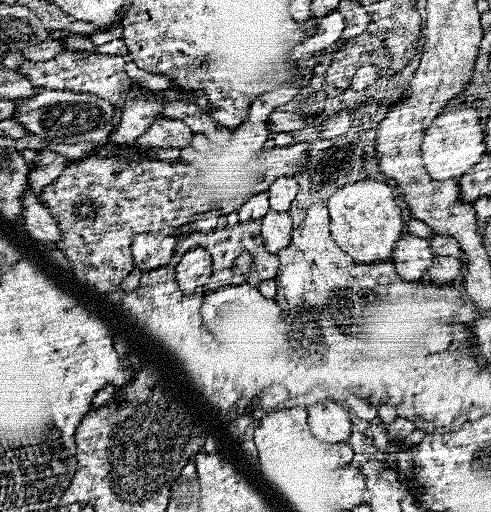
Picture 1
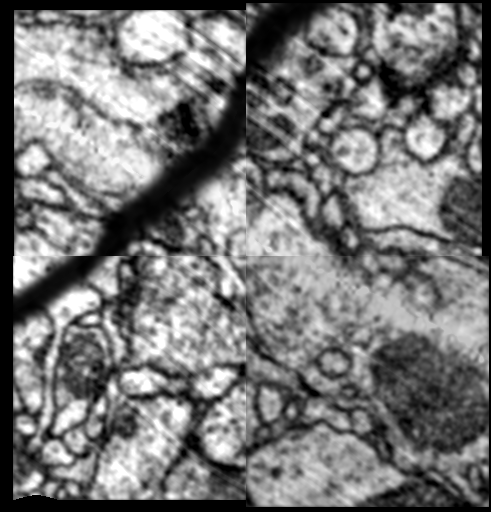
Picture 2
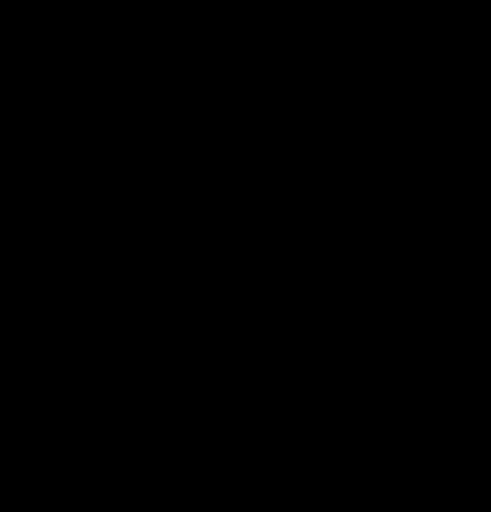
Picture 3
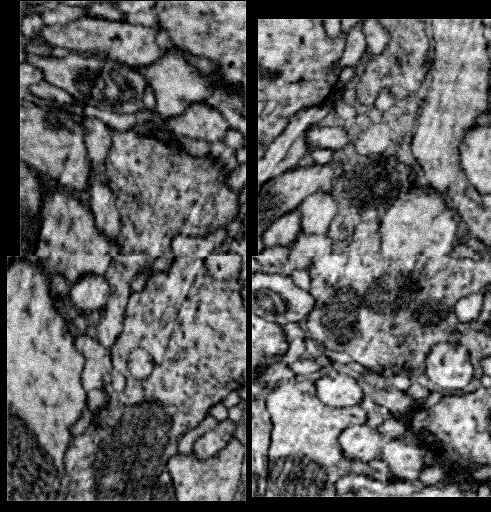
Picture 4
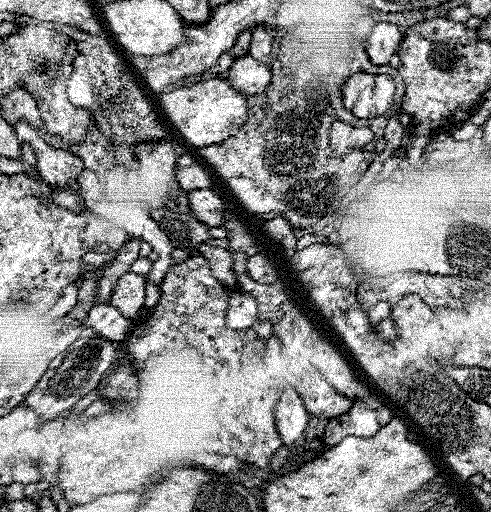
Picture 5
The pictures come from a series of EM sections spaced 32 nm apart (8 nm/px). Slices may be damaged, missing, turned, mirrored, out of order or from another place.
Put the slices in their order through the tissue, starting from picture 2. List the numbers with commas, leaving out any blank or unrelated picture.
2, 4, 1, 5

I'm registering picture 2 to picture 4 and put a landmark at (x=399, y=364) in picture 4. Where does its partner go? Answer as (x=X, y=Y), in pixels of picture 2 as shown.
(x=327, y=82)

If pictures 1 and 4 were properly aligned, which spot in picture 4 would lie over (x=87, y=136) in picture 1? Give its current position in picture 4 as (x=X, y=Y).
(x=125, y=109)

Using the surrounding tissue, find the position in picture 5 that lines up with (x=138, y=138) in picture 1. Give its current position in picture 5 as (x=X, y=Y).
(x=126, y=318)

